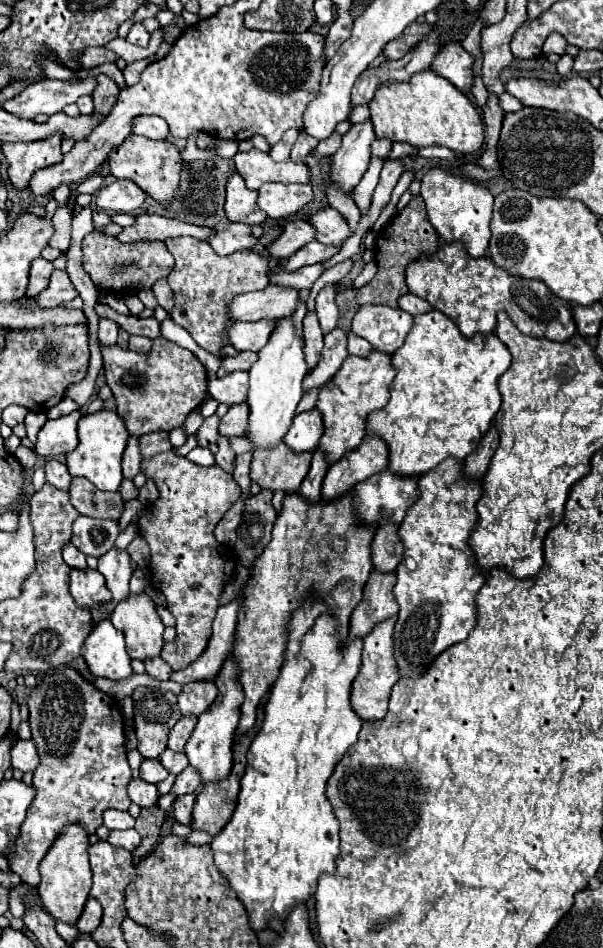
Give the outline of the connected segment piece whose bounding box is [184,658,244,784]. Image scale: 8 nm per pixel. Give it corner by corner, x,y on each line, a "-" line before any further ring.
230,658
222,672
218,674
216,678
216,686
218,686
218,696
216,696
216,702
210,706
210,710
206,714
202,714
198,718
198,724
196,724
196,730
192,732
184,752
190,760
190,766
198,772
202,784
208,784
208,782
220,782
220,780
226,780
232,772
232,764
234,764
234,758
232,758
232,746
234,746
234,730
238,726
238,720
240,720
240,704
244,700
244,694
240,690
240,684
236,680
236,664
234,660

